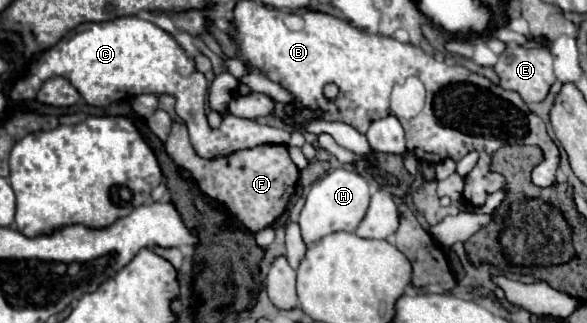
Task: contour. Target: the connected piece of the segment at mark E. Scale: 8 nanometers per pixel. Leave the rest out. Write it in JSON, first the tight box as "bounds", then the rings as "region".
{"bounds":[494,46,556,104],"region":[[[508,46],[494,70],[500,76],[502,88],[518,92],[526,104],[532,104],[542,102],[556,82],[552,62],[554,56],[546,48],[526,50],[522,46]]]}

